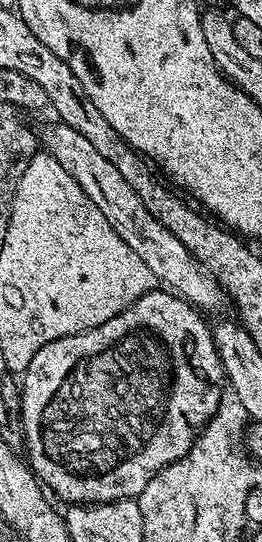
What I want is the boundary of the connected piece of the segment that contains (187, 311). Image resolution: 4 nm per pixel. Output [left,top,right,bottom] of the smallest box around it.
[21,288,226,506]

